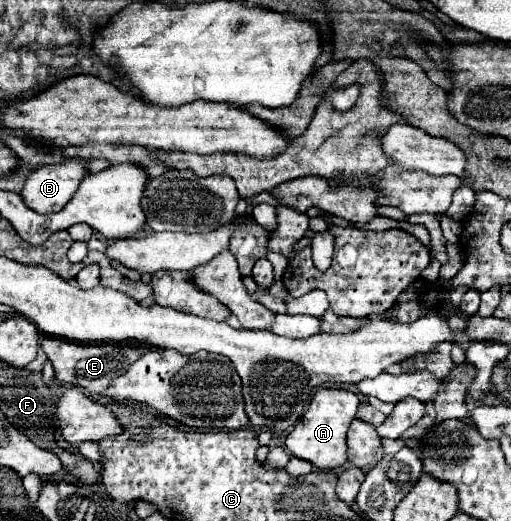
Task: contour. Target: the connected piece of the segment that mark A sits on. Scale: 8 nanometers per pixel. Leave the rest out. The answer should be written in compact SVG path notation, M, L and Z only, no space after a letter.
M318 387L306 413L286 437L288 451L298 459L310 461L318 469L342 467L346 463L346 431L350 427L350 421L356 417L356 409L358 409L356 393L342 387Z

